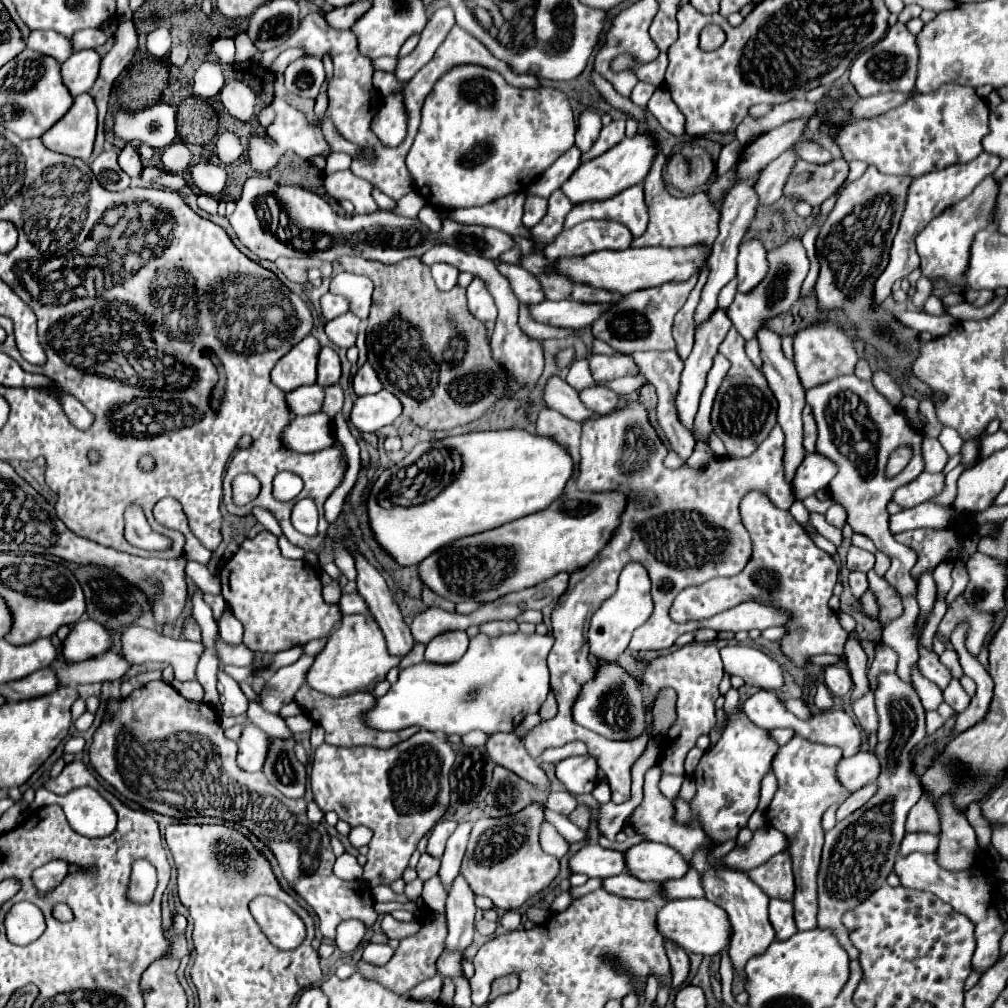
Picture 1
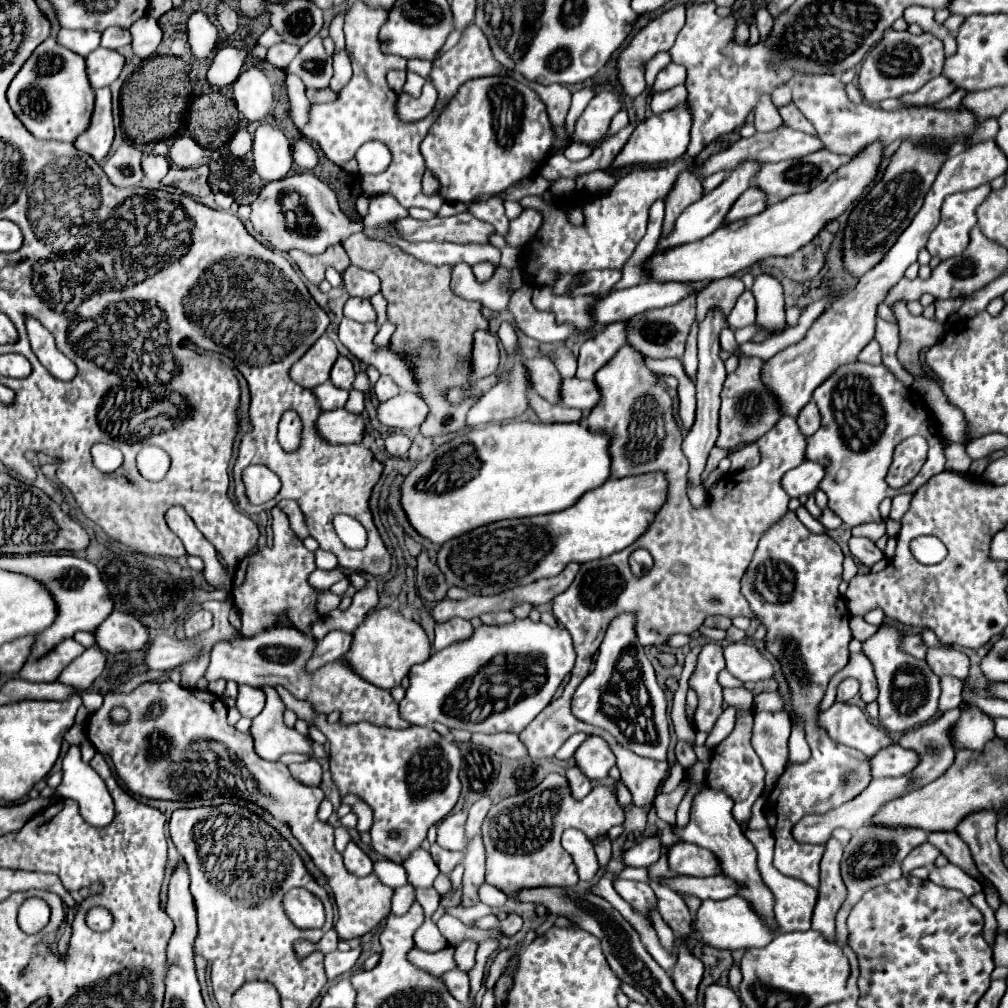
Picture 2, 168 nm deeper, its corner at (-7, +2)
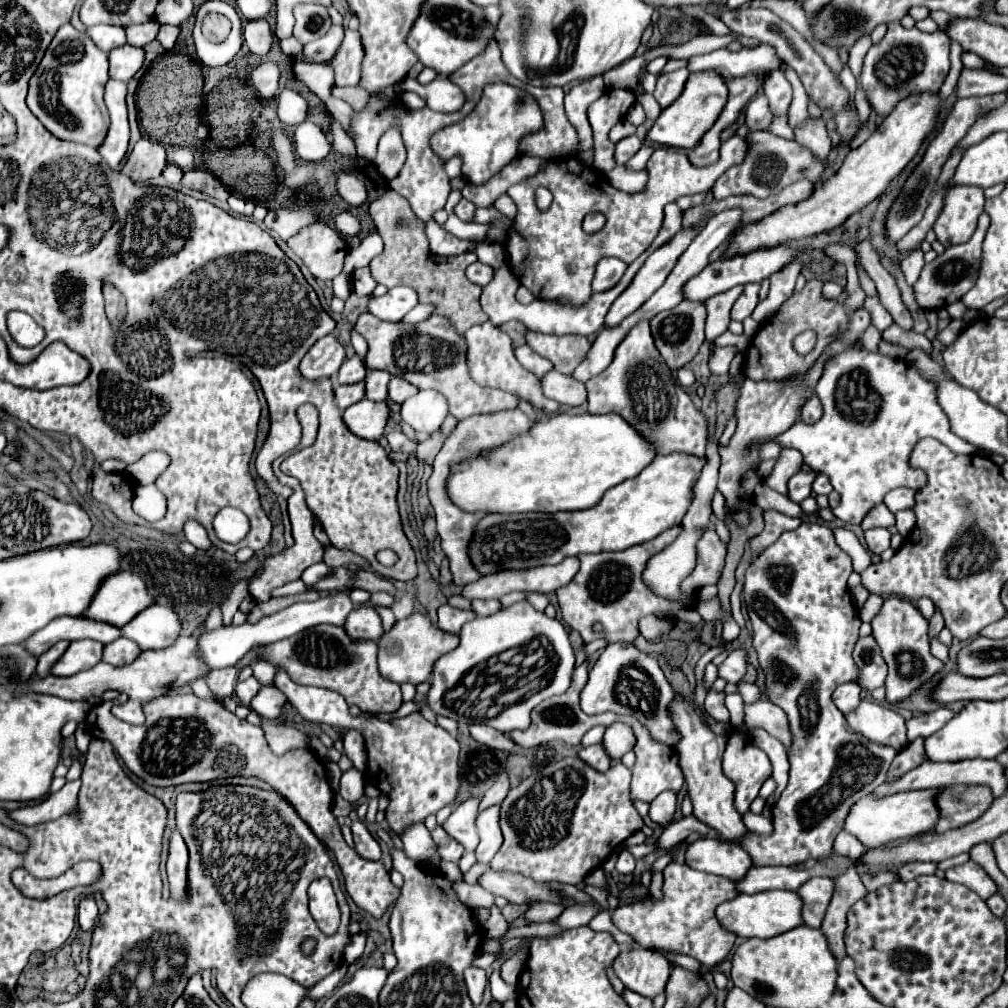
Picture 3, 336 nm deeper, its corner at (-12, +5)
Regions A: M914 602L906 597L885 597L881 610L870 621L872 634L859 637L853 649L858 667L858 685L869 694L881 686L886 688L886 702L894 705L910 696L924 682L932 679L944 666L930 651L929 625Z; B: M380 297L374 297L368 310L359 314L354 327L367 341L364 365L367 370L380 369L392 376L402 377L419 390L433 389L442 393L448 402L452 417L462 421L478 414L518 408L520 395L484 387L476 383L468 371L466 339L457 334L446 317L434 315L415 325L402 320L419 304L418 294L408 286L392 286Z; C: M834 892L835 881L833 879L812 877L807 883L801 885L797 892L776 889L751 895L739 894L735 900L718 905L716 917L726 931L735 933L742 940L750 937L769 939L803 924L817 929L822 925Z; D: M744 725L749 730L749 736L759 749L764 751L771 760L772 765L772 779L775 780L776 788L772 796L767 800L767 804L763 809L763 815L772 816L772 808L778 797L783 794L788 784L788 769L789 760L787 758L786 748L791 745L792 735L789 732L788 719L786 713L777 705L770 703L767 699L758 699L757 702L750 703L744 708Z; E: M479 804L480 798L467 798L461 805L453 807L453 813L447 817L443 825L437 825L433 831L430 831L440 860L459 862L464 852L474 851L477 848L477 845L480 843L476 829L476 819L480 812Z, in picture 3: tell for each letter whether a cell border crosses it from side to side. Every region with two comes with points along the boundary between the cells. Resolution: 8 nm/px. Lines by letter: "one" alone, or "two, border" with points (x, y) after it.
A: two, border (872, 634), (887, 666), (884, 685)
B: two, border (367, 311), (383, 320), (401, 322)
C: two, border (795, 892), (802, 900), (801, 915), (804, 923)
D: two, border (750, 732), (753, 728), (762, 728), (774, 736), (785, 748)
E: two, border (442, 825), (444, 830), (465, 851)

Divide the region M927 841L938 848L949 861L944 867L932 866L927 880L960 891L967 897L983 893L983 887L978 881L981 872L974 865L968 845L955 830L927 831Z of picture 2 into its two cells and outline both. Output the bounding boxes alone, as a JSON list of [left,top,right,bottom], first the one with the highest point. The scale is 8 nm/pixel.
[[927,830,981,879],[927,863,983,897]]

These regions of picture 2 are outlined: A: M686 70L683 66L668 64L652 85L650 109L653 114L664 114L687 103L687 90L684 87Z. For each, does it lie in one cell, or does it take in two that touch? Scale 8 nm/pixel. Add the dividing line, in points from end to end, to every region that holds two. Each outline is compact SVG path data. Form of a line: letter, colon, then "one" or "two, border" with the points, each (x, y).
A: two, border (683, 84), (676, 84), (663, 91), (652, 93)

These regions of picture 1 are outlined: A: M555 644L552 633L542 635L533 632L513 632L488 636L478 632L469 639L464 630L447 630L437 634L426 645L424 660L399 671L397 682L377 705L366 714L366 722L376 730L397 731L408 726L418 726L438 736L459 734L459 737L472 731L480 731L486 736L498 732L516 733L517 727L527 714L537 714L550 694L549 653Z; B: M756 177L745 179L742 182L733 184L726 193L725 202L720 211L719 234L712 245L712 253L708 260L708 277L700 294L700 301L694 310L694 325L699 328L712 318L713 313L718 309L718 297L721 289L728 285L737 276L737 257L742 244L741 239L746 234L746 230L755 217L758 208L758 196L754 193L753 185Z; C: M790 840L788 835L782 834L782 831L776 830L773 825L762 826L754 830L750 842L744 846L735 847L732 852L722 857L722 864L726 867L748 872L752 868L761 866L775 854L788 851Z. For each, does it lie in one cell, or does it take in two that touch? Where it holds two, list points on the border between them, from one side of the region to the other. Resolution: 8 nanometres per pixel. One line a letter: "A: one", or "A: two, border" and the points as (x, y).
A: two, border (470, 639), (467, 649), (460, 658), (454, 661), (435, 662), (426, 661), (424, 658)
B: one
C: one

